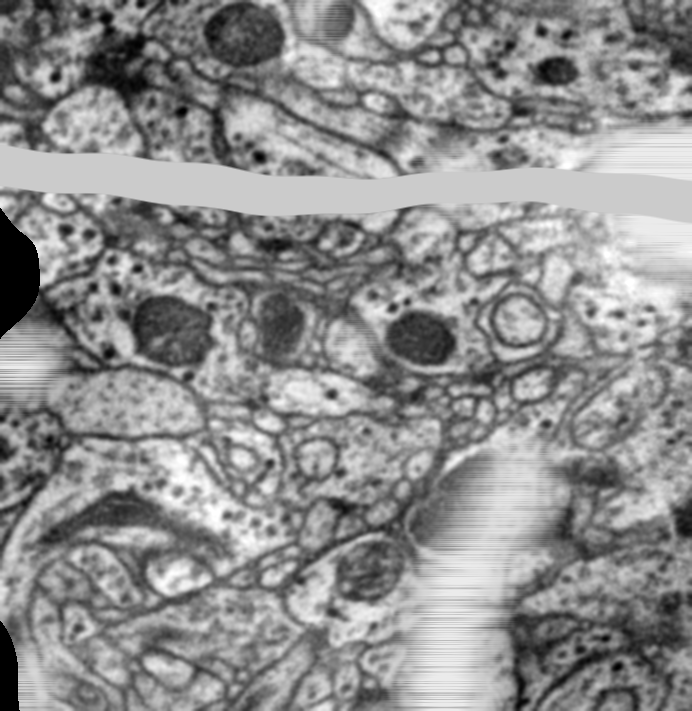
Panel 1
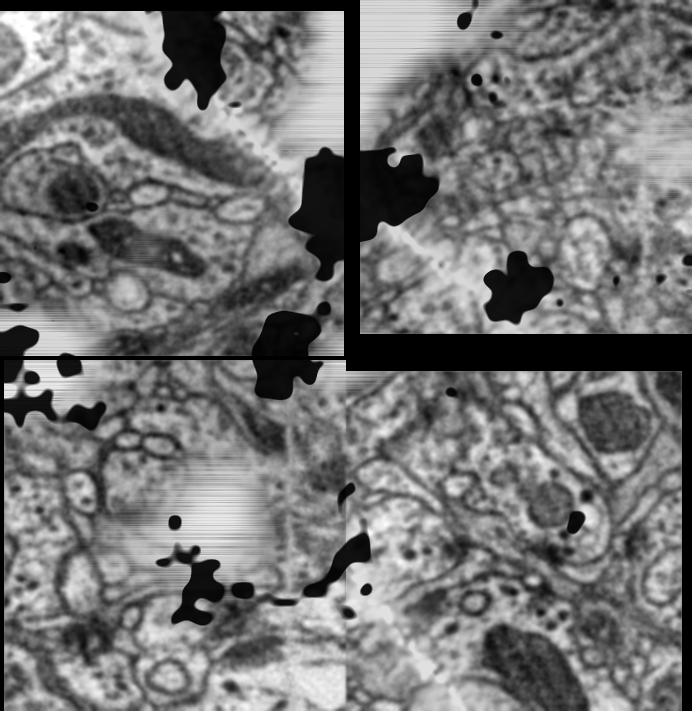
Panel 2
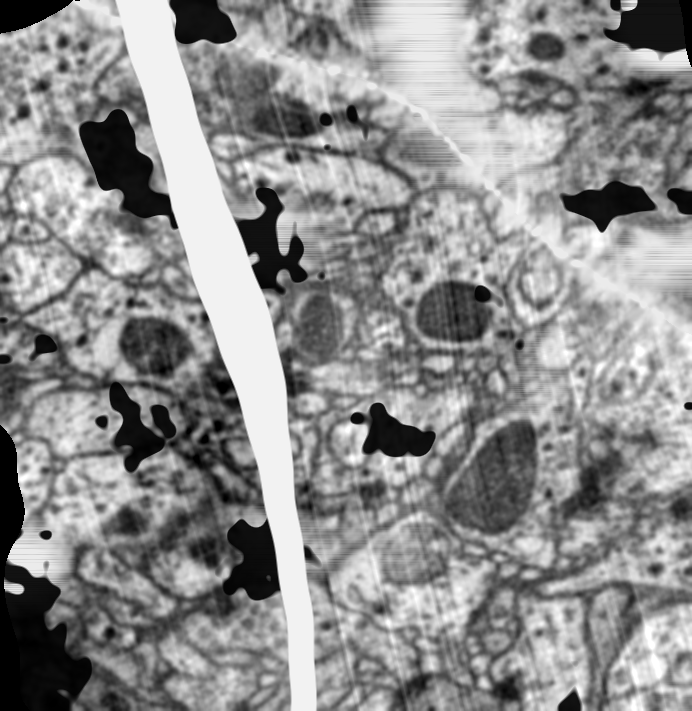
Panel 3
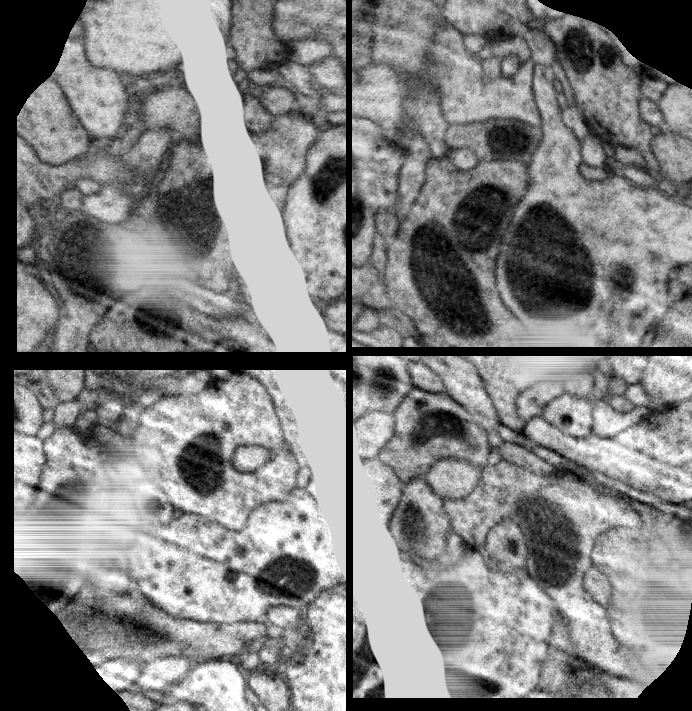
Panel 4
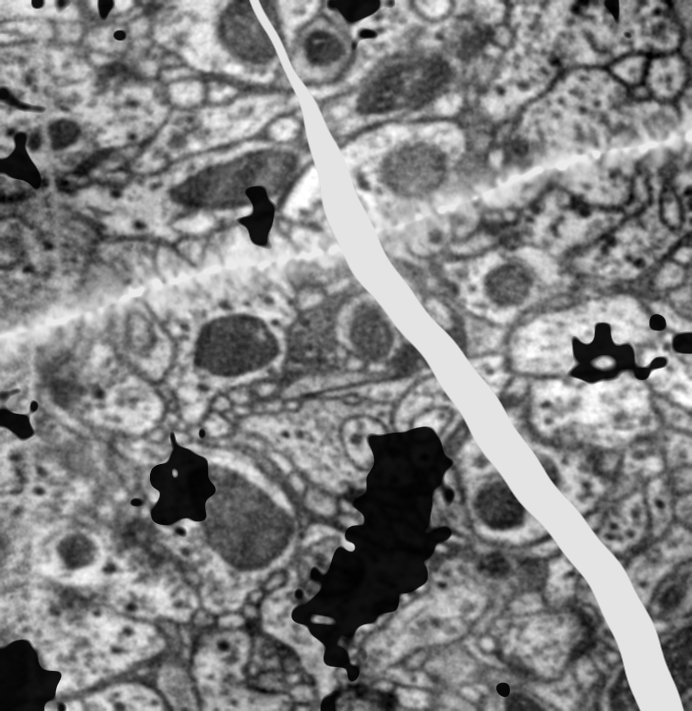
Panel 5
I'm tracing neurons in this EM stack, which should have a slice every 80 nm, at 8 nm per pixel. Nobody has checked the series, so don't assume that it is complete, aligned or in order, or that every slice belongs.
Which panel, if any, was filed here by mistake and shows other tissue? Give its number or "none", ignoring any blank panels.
4

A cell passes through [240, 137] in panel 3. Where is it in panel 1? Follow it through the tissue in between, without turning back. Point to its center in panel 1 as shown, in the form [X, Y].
[211, 95]

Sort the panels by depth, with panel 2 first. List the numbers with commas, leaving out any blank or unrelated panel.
2, 1, 3, 5

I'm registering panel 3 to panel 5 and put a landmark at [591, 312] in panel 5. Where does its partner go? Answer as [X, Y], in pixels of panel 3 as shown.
[78, 397]

